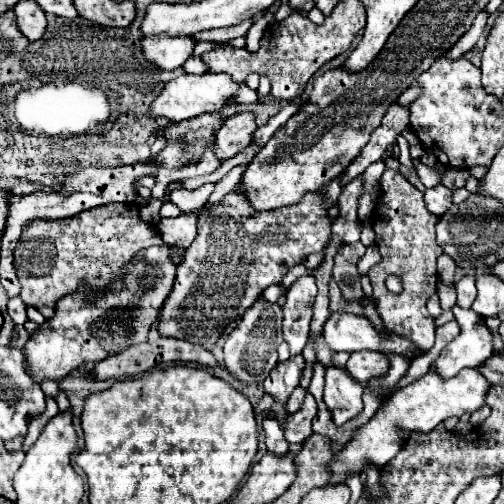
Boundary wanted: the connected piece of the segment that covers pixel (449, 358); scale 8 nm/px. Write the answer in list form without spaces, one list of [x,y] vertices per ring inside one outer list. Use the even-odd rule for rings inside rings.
[[[456,305],[452,312],[462,332],[440,352],[440,356],[430,366],[430,370],[442,378],[452,378],[462,368],[476,368],[492,356],[492,334],[486,324],[478,324],[480,316],[474,310],[462,310]]]

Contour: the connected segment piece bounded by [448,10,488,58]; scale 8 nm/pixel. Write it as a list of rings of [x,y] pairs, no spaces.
[[[482,10],[482,12],[478,14],[478,18],[474,20],[472,28],[454,44],[454,48],[452,48],[448,54],[450,54],[452,58],[458,58],[458,56],[464,56],[466,52],[470,52],[470,50],[476,46],[476,40],[480,38],[480,34],[482,34],[482,30],[484,30],[486,20],[488,20],[488,12]]]

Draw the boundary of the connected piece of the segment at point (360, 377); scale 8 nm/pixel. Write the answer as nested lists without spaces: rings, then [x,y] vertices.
[[[372,350],[352,352],[346,368],[352,374],[352,378],[356,378],[360,384],[366,384],[368,380],[384,376],[384,372],[388,372],[388,356]]]

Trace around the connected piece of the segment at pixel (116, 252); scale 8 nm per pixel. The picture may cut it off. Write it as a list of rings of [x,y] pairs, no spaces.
[[[106,204],[100,208],[92,208],[88,212],[80,212],[80,216],[70,216],[68,220],[32,220],[22,228],[20,242],[14,252],[14,268],[22,282],[22,302],[34,306],[46,320],[52,318],[54,306],[60,298],[78,290],[84,282],[92,292],[104,292],[112,286],[114,280],[124,278],[124,266],[150,244],[164,244],[154,224],[140,220],[138,204]]]

